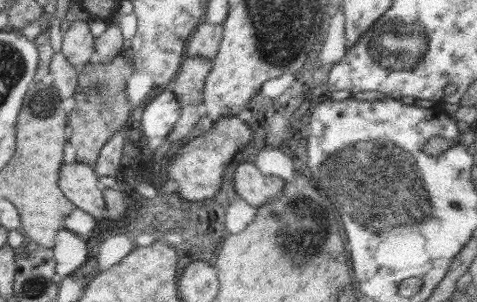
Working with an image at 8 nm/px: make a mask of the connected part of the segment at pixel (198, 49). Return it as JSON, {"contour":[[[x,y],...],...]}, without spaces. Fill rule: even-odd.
{"contour":[[[204,20],[193,31],[185,48],[187,57],[203,57],[213,60],[223,39],[223,25]]]}

